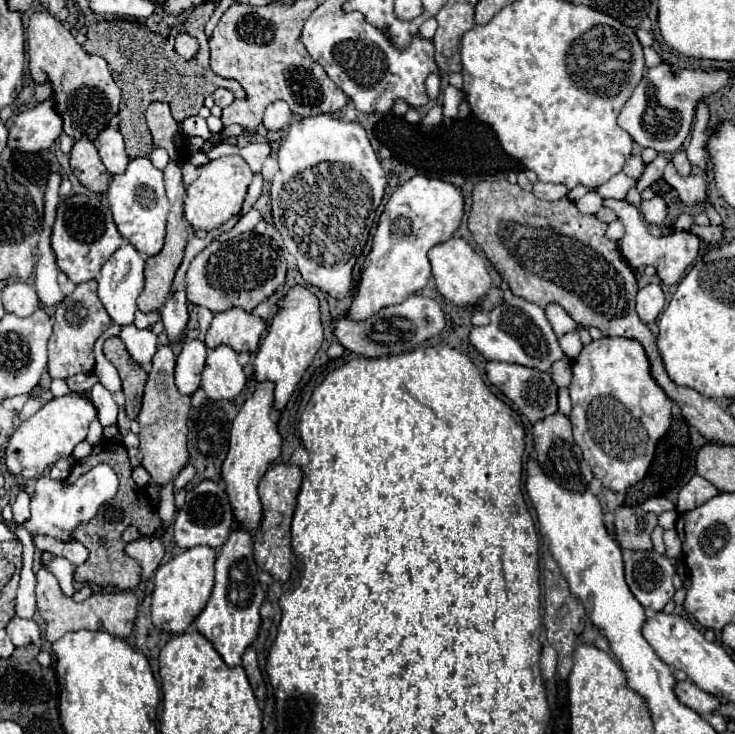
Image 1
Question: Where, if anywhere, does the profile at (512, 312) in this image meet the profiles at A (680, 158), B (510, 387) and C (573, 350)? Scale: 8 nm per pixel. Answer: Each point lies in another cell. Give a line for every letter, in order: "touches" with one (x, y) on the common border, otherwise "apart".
A: apart
B: touches (519, 364)
C: touches (560, 347)

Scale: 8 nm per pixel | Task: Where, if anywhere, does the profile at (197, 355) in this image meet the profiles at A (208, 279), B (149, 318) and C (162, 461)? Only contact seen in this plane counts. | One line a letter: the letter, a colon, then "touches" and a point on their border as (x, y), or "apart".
A: apart
B: apart
C: touches (175, 380)

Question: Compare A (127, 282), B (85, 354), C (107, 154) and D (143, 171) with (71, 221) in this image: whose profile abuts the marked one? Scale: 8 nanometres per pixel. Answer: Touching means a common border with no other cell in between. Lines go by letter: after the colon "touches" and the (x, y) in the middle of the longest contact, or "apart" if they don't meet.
A: touches (109, 258)
B: touches (86, 280)
C: apart
D: touches (114, 222)

